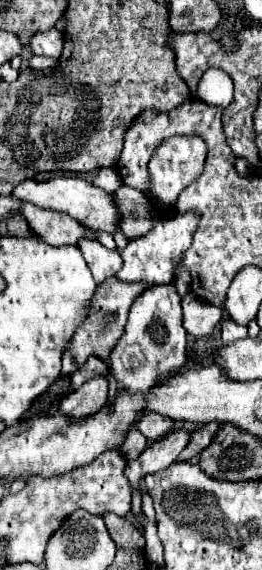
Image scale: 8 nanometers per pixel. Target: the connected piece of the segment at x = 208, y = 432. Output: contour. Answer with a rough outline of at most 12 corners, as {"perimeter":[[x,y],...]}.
{"perimeter":[[206,423],[190,433],[190,443],[178,459],[188,461],[210,445],[218,423]]}

